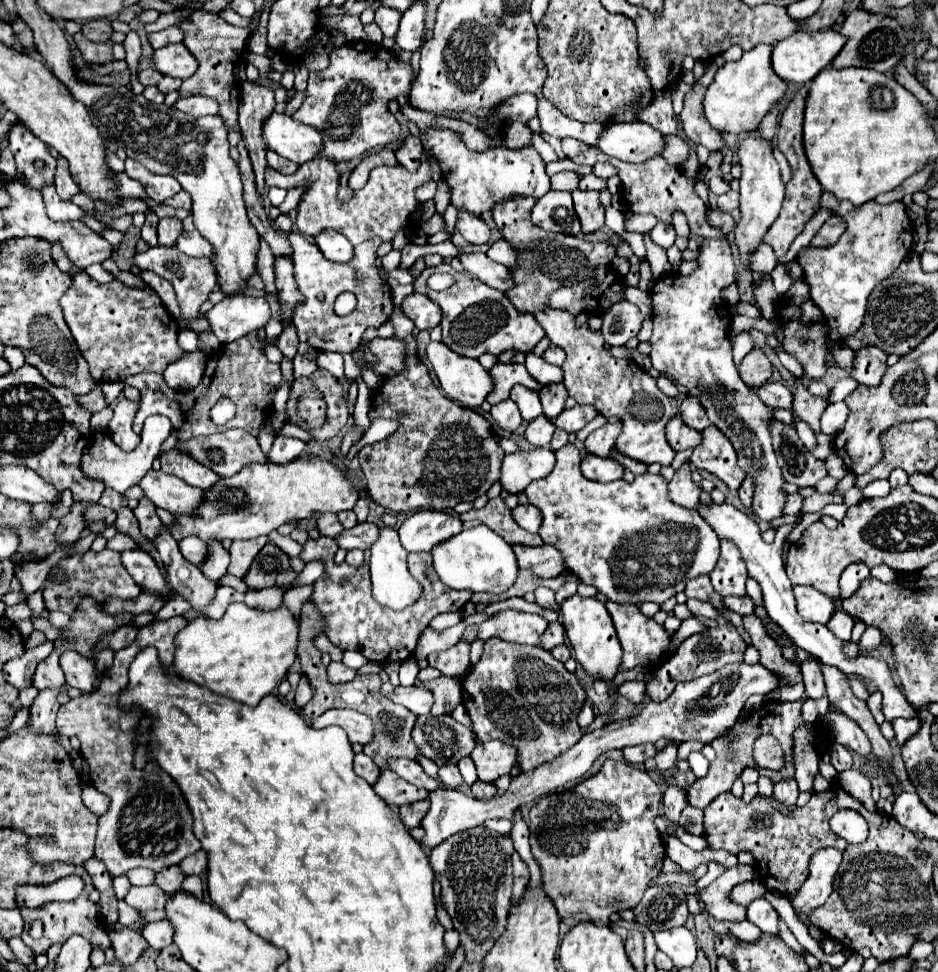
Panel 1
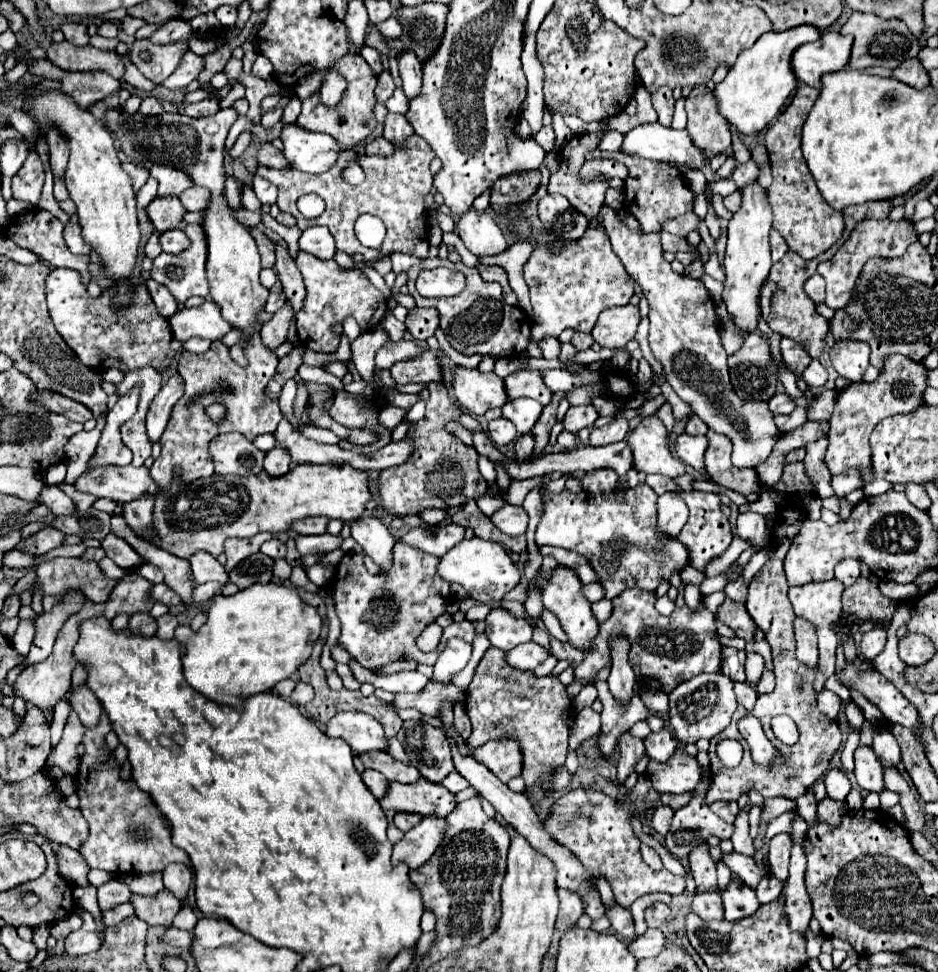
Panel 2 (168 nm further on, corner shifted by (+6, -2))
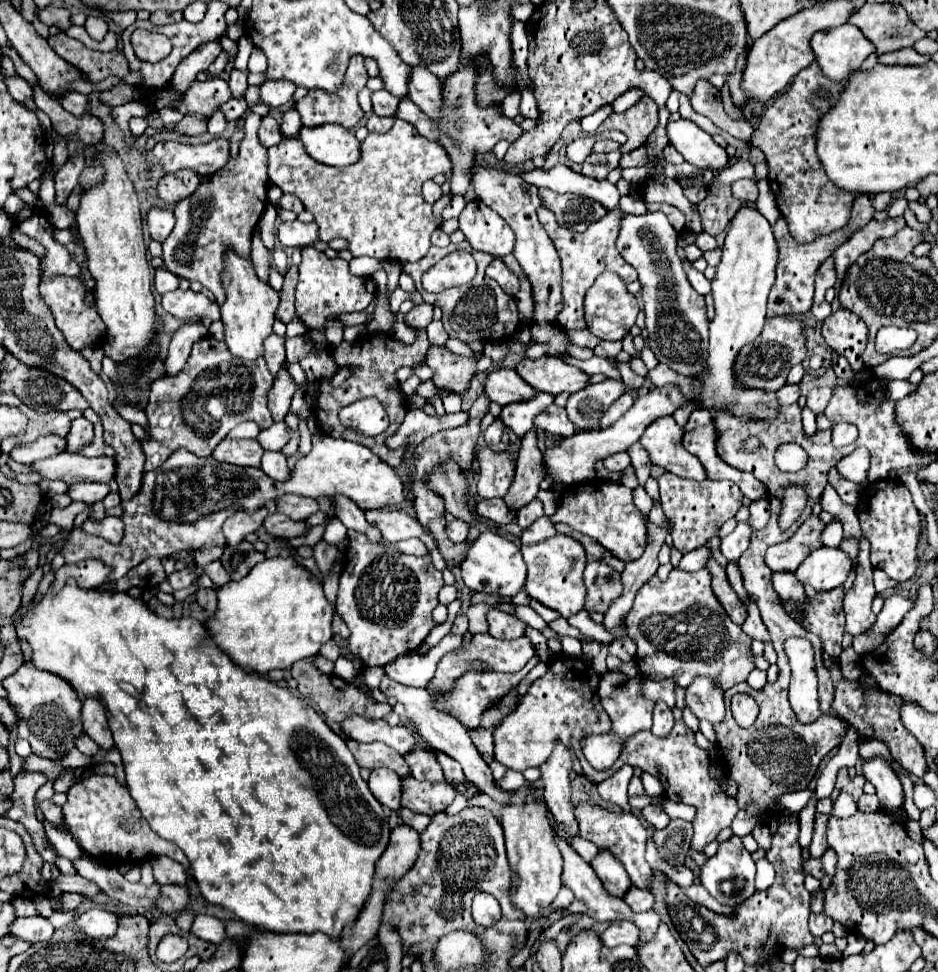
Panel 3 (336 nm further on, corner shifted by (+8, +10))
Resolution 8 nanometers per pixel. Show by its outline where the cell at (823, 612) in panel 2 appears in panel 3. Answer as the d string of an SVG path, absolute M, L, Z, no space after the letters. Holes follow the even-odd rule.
M818 547L796 569L796 577L816 591L830 591L848 579L850 569L850 555L840 547Z

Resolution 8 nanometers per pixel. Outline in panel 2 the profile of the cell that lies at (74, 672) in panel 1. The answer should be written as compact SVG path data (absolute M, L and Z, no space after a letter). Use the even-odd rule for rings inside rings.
M86 683L70 689L70 701L72 701L72 709L76 711L84 727L94 727L94 723L98 723L102 705L98 703L98 697Z

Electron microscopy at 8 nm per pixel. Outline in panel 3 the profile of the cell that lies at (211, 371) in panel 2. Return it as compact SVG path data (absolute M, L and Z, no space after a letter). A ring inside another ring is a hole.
M206 337L200 343L196 343L196 347L192 347L190 359L186 361L186 367L174 377L164 377L160 381L156 381L152 385L152 389L156 389L156 385L162 383L162 391L158 395L152 395L148 399L146 405L146 417L148 417L148 441L140 441L142 443L142 451L144 451L144 471L154 471L156 467L160 467L176 449L188 449L190 453L198 455L198 457L210 457L214 447L230 433L230 429L234 429L234 425L240 425L244 421L256 421L260 429L270 427L274 421L270 417L270 409L268 409L268 391L274 383L272 373L268 371L264 359L256 359L256 361L242 361L236 359L224 341L216 341L214 337Z

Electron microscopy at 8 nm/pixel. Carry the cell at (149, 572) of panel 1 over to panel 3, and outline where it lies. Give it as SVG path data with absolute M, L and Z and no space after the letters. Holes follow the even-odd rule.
M106 515L104 519L100 521L94 521L94 519L86 519L82 529L90 535L98 535L98 537L104 537L106 541L112 541L112 543L120 543L122 539L122 531L124 531L124 525L122 525L122 519L120 517L110 517Z

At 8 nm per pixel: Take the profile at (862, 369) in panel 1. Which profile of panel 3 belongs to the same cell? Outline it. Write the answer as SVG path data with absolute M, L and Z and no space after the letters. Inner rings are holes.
M840 307L836 313L824 319L822 337L834 351L850 361L854 373L862 369L862 351L866 347L868 329L858 315L854 315L850 309Z

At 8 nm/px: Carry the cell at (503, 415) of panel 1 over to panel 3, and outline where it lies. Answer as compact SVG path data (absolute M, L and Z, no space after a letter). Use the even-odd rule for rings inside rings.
M500 419L494 421L494 423L482 433L486 445L498 445L498 443L500 443L500 437L502 437L502 431L504 431L504 423L502 423Z

